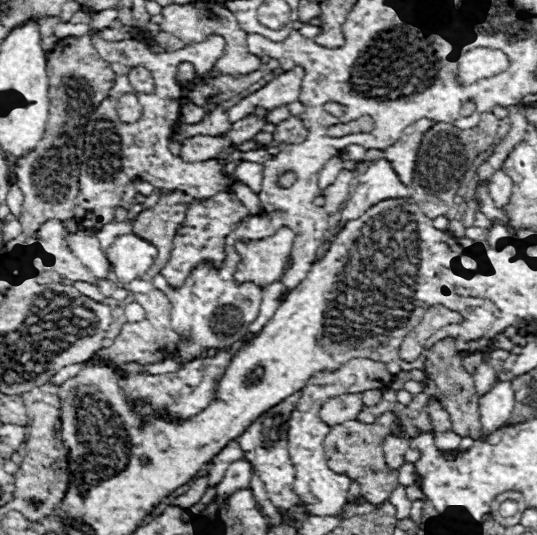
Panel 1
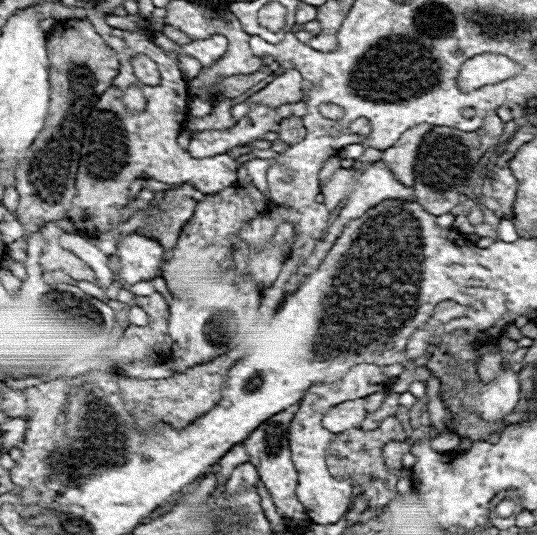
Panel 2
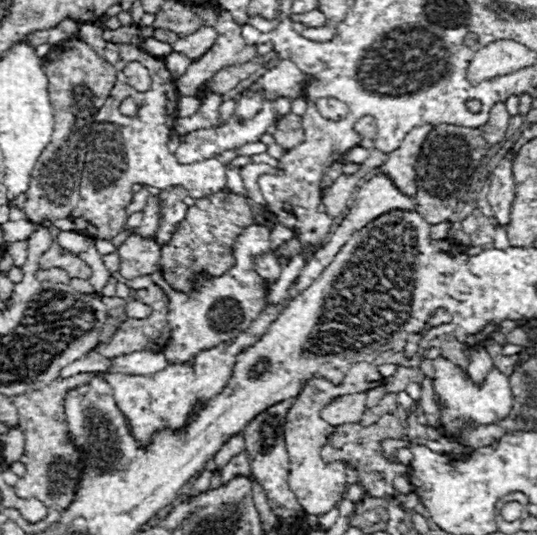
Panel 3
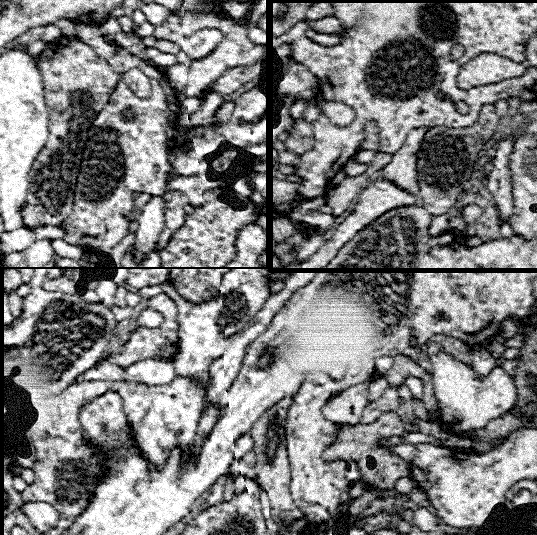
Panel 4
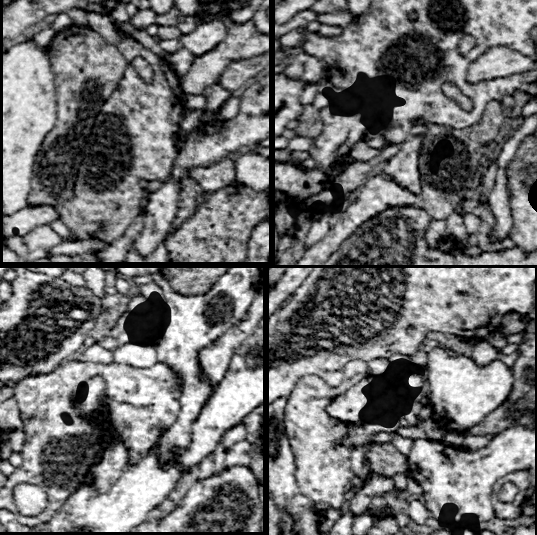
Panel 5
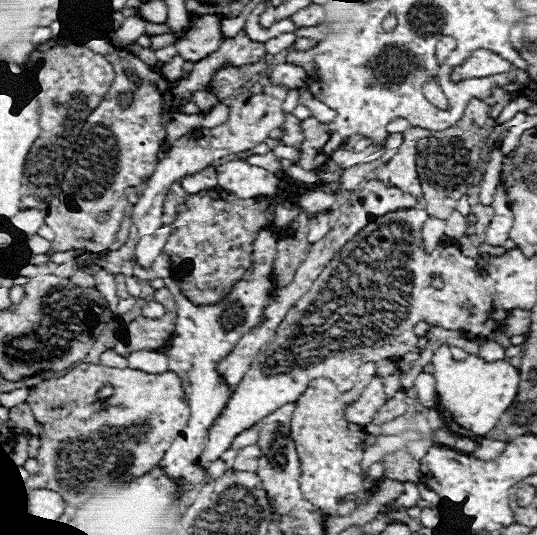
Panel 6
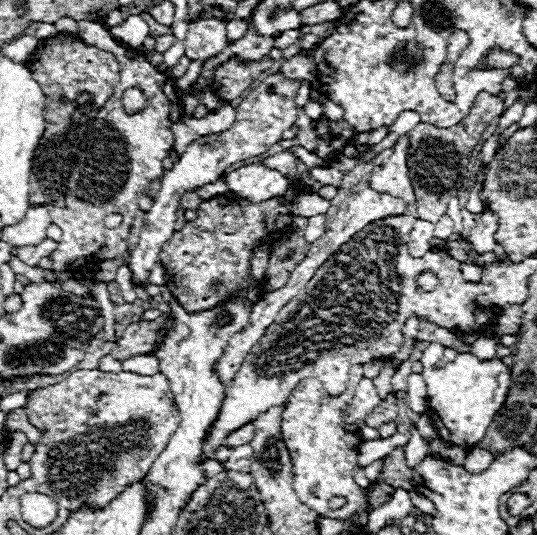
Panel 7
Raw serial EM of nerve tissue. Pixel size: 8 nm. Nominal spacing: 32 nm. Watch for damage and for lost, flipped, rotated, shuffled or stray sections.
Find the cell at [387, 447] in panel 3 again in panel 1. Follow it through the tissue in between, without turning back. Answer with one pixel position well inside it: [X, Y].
[395, 448]

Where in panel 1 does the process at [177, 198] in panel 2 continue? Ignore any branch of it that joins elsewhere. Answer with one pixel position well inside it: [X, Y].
[158, 225]

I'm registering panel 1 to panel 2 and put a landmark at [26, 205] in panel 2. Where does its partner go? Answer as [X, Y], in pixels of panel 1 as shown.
[29, 204]

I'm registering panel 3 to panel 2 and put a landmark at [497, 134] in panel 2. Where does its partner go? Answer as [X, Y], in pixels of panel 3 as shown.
[503, 130]

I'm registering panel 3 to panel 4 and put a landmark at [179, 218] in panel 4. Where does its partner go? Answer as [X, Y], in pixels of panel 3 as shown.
[180, 211]

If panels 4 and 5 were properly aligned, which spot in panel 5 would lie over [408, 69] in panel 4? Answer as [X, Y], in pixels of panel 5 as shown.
[417, 61]

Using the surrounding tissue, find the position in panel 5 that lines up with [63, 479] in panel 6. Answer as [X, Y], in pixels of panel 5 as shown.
[49, 474]

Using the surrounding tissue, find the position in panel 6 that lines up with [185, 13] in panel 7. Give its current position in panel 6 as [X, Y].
[180, 12]

